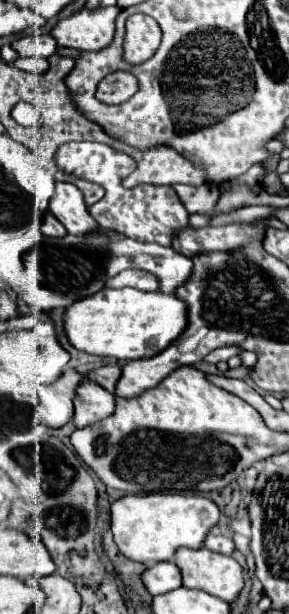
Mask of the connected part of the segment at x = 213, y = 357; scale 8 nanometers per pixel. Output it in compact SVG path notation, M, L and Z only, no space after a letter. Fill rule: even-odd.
M239 346L221 347L209 353L205 358L205 361L217 364L219 361L227 361L231 357L237 356L241 351L243 351L243 349Z

